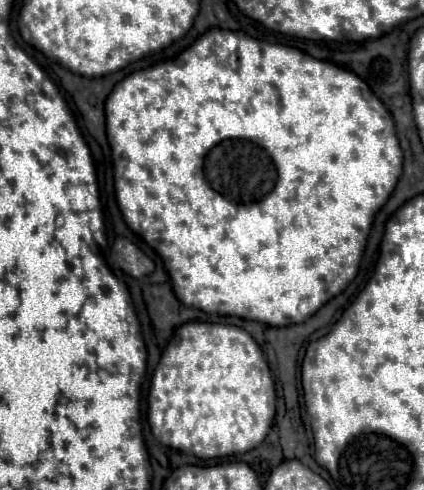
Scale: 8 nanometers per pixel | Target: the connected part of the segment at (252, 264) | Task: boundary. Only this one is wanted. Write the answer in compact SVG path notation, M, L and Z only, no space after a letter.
M209 29L173 60L141 69L115 85L105 103L107 137L115 165L115 193L125 223L143 237L163 259L175 295L183 305L205 313L235 315L271 327L303 323L331 297L341 293L357 275L373 215L387 201L403 169L403 151L395 135L391 113L383 109L364 80L330 61L315 59L301 49L265 43L243 31Z

